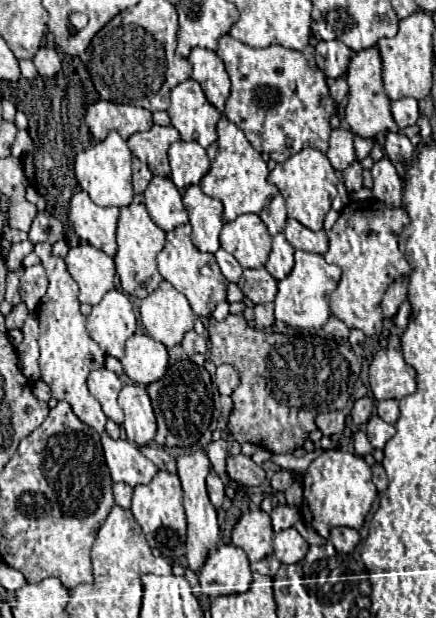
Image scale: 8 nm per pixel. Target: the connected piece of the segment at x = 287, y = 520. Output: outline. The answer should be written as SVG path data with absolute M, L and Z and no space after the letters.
M279 505L271 511L271 519L273 519L273 531L279 533L287 527L293 527L293 523L299 519L299 509L289 505Z

